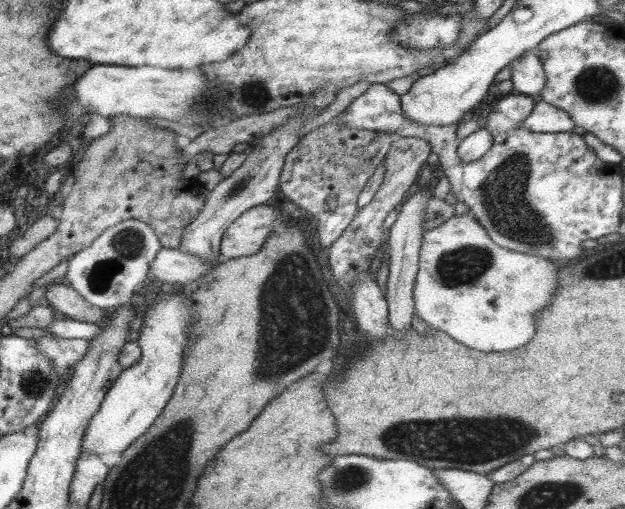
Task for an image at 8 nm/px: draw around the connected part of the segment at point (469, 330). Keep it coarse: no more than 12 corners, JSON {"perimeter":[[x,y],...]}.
{"perimeter":[[469,212],[422,236],[413,314],[513,350],[555,266],[496,246]]}

